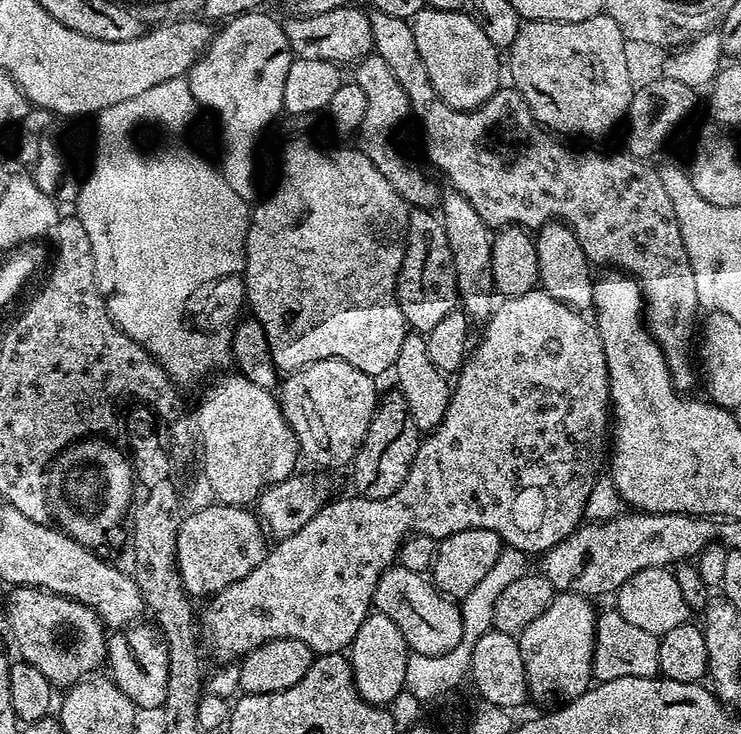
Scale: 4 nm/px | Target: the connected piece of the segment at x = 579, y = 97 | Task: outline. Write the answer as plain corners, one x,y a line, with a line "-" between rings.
606,14
586,18
582,22
524,20
511,48
507,49
506,68
512,71
511,83
527,102
537,124
556,134
562,134
566,128
584,128
580,136
592,138
610,131
619,120
621,123
632,105
634,85
626,71
624,41
618,22

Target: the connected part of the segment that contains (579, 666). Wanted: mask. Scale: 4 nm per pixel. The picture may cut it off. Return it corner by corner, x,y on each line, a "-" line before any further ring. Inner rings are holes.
557,591
552,597
550,606
526,626
518,639
520,641
520,653
524,663
524,673
528,678
528,691
531,699
541,700
544,706
556,706
561,702
578,699
581,694
587,692
593,683
592,658
596,655
596,618
597,609
592,609
593,601
587,596
581,596
576,591

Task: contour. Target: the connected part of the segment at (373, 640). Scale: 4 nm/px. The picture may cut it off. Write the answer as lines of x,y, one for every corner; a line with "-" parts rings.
378,611
369,613
350,645
349,660
356,688
364,700
386,706
405,689
406,664
410,649
398,624

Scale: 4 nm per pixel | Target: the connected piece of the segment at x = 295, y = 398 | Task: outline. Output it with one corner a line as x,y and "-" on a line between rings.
319,360
307,364
305,368
297,368
283,378
284,385
281,386
280,392
278,391
280,409
286,422
294,430
303,459
313,460
316,463
313,465
320,470
340,468
343,464
344,467
351,465
356,459
356,451
360,449
360,443
364,441
366,430
378,407
377,381
362,370
358,370
358,366
350,366
350,362
341,360

